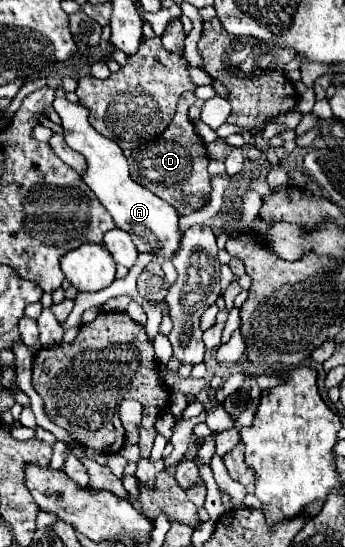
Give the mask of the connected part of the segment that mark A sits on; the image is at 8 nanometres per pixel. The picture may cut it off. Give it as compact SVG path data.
M54 99L54 109L62 119L64 129L64 141L74 151L82 153L88 161L88 171L82 177L84 183L96 193L98 201L106 207L106 211L112 215L118 229L132 235L132 241L136 243L140 253L150 253L156 259L172 259L182 241L180 225L178 225L178 213L176 209L166 203L164 199L150 193L146 187L140 187L130 179L128 163L118 147L116 141L100 135L90 123L88 123L88 111L82 109L78 103L70 103L68 99Z

